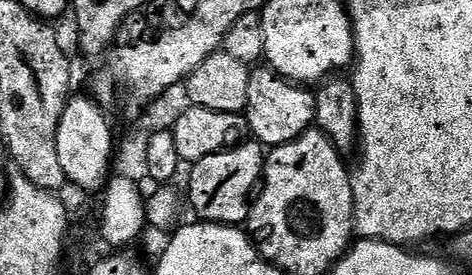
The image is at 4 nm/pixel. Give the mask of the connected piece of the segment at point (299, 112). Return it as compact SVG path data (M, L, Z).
M270 68L256 69L249 82L249 104L245 111L247 125L254 141L267 148L284 146L293 140L297 140L307 130L312 129L315 122L315 101L317 98L314 93L310 94L307 90L310 89L292 82L289 78L283 78L282 75Z

